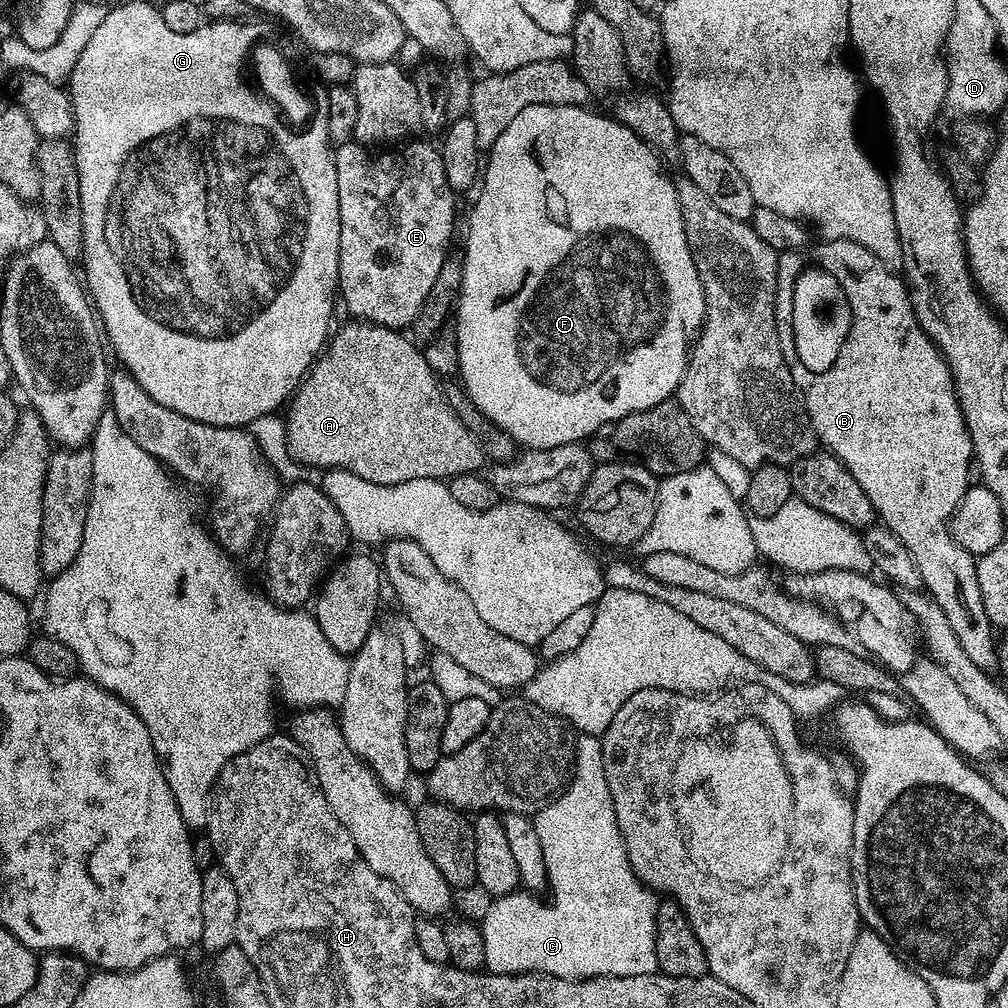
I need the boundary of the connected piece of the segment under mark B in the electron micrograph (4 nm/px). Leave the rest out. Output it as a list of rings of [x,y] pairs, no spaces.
[[[824,240],[816,248],[815,263],[821,270],[832,274],[845,291],[852,311],[852,325],[834,364],[824,373],[808,372],[798,360],[794,340],[795,282],[806,268],[802,257],[800,252],[781,252],[777,255],[774,318],[782,358],[786,358],[786,366],[802,397],[811,431],[815,432],[817,441],[841,460],[850,474],[854,474],[854,482],[866,490],[866,498],[870,498],[879,523],[889,528],[898,542],[910,550],[918,566],[921,585],[946,614],[963,653],[978,669],[995,673],[1000,666],[998,636],[995,636],[997,633],[986,614],[982,590],[978,590],[976,560],[954,542],[950,527],[954,510],[970,487],[968,471],[971,468],[973,471],[974,453],[948,363],[932,339],[921,330],[905,281],[899,275],[896,277],[889,265],[870,254],[866,246],[858,246],[858,242]]]

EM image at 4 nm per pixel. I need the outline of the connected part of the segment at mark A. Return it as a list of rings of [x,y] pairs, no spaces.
[[[352,323],[356,324],[331,333],[327,350],[317,356],[287,405],[284,444],[288,455],[297,465],[321,470],[341,468],[366,478],[366,482],[377,482],[379,472],[400,472],[396,474],[402,482],[414,478],[444,482],[467,472],[479,473],[480,464],[485,463],[482,450],[444,401],[438,379],[420,353],[423,351],[403,331],[381,324]]]

